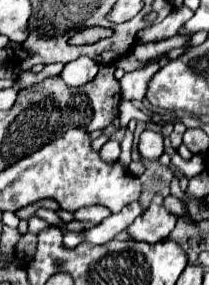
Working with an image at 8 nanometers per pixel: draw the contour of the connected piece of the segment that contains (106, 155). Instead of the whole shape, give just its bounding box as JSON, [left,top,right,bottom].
[99,141,119,163]

